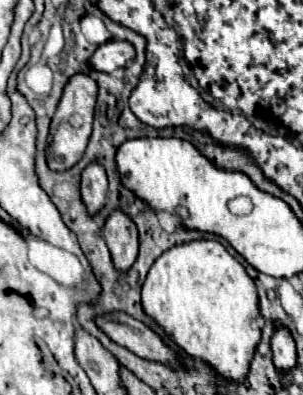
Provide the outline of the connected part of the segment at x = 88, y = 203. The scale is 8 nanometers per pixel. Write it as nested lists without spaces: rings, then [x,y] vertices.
[[[89,163],[81,173],[81,197],[89,213],[97,213],[101,205],[105,205],[107,193],[107,175],[101,163]]]

